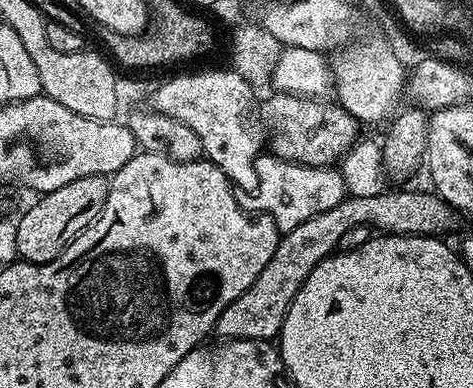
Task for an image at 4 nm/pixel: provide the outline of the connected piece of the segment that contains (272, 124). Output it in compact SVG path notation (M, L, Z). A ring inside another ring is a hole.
M277 92L275 96L264 105L264 121L268 124L271 152L284 161L306 167L332 167L346 156L361 136L361 123L338 103L328 99L296 97L292 93Z

